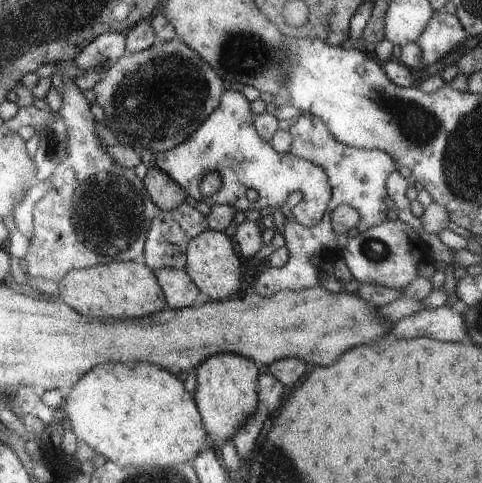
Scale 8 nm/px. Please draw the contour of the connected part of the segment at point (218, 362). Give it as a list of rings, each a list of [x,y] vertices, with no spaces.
[[[221,352],[198,366],[195,368],[197,388],[193,402],[209,442],[221,446],[229,443],[233,433],[259,408],[256,391],[259,368],[256,363],[242,356]]]

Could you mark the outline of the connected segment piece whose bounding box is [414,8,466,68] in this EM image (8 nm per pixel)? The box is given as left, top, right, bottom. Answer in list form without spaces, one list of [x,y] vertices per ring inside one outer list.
[[[443,8],[435,11],[423,32],[414,40],[420,50],[419,68],[439,60],[465,39],[466,34],[455,15],[446,13]]]

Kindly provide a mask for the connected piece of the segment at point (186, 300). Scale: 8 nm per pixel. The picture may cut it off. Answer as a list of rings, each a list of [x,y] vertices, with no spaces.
[[[161,268],[154,275],[164,296],[165,308],[191,307],[201,299],[201,293],[184,270]]]

